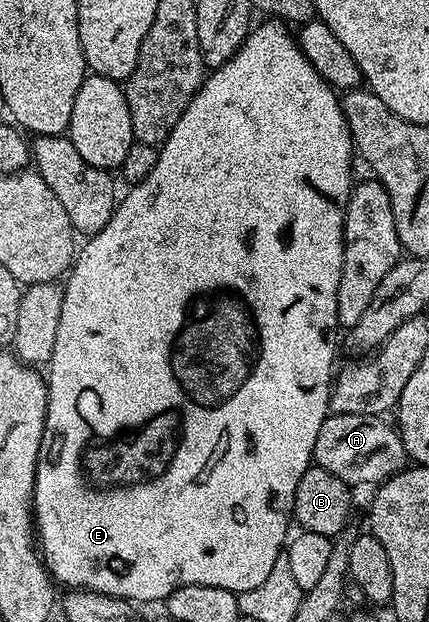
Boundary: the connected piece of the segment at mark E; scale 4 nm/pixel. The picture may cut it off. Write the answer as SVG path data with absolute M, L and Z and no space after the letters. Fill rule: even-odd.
M268 19L268 20L265 20L265 22L266 22L266 23L265 23L265 25L260 25L260 24L257 24L257 25L256 25L256 26L255 26L255 28L253 28L253 29L252 29L252 30L251 30L251 32L249 32L249 34L248 34L248 38L246 38L246 40L244 40L244 41L243 41L243 42L242 42L242 43L241 43L241 44L240 44L240 50L239 50L239 51L237 51L237 52L236 52L236 54L234 54L234 55L233 55L233 57L232 57L232 58L230 58L230 60L228 60L228 61L227 61L227 63L225 63L225 64L224 64L224 65L223 65L223 67L221 67L221 69L213 69L213 70L211 70L211 72L209 72L209 73L208 73L208 74L207 74L207 76L205 76L205 79L204 79L204 82L203 82L203 83L202 83L202 84L200 84L200 89L199 89L199 90L198 90L198 92L196 92L196 94L195 94L195 95L194 95L194 99L190 99L190 103L189 103L189 104L188 104L188 106L187 106L187 107L186 107L186 111L182 111L182 119L178 119L178 123L174 123L174 131L170 131L170 135L169 135L169 136L168 136L168 137L167 137L167 139L165 139L165 140L164 140L164 143L163 143L163 145L161 145L161 146L159 146L159 149L158 149L158 150L159 150L159 153L158 153L158 155L157 155L157 162L156 162L156 163L154 163L154 167L153 167L153 170L152 170L152 171L150 171L150 173L149 173L149 175L147 175L147 176L146 176L146 179L142 179L142 181L141 181L141 182L138 182L138 184L137 184L137 185L134 185L134 186L131 186L131 188L129 188L129 189L128 189L128 190L127 190L127 192L129 192L129 193L128 193L128 194L126 194L126 195L125 195L125 197L124 197L124 194L123 194L123 196L121 196L121 197L120 197L120 198L119 198L119 201L118 201L118 204L117 204L117 207L116 207L116 209L115 209L115 210L114 210L114 212L112 212L112 214L111 214L111 215L110 215L110 223L106 223L106 227L102 227L102 231L98 231L98 232L97 232L97 233L94 233L94 234L91 234L91 236L89 236L89 237L88 237L88 238L87 238L87 240L85 240L85 241L88 241L88 242L86 242L86 243L85 243L85 245L84 245L84 242L83 242L83 245L82 245L82 248L81 248L81 249L80 249L80 250L79 250L79 252L77 252L77 254L76 254L76 256L75 256L75 258L74 258L74 264L73 264L73 266L72 266L72 268L71 268L71 270L70 270L70 272L69 272L69 273L68 273L68 274L67 274L67 277L66 277L66 280L65 280L65 281L64 281L64 282L63 282L63 285L62 285L62 290L63 290L63 295L64 295L64 302L63 302L63 303L62 303L62 309L61 309L61 318L60 318L60 319L58 319L58 329L57 329L57 339L56 339L56 340L55 340L55 341L54 341L54 347L53 347L53 353L52 353L52 357L51 357L51 358L49 358L49 360L48 360L48 361L47 361L47 364L46 364L46 370L48 370L48 373L47 373L47 372L46 372L46 380L47 380L47 382L48 382L48 418L47 418L47 419L46 419L46 423L45 423L45 424L44 424L44 434L43 434L43 435L42 435L42 443L41 443L41 444L40 444L40 458L39 458L39 459L38 459L38 463L37 463L37 464L36 464L36 482L35 482L35 483L34 483L34 491L33 491L33 492L32 492L32 512L33 512L33 514L34 514L34 529L35 529L35 532L36 532L36 533L37 533L37 534L38 534L38 548L39 548L39 551L40 551L40 555L41 555L41 557L43 557L43 559L44 559L44 568L45 568L45 569L47 569L47 570L48 570L48 572L49 572L49 574L50 574L50 576L51 576L51 578L52 578L52 580L53 580L53 582L55 582L55 584L56 584L56 585L57 585L57 586L60 586L60 587L67 587L67 588L68 588L68 589L89 589L89 590L90 590L90 591L94 591L94 592L95 592L95 593L105 593L105 594L106 594L106 595L110 595L110 596L111 596L111 597L123 597L123 598L124 598L124 600L125 600L125 601L131 601L131 602L133 602L133 603L139 603L139 601L160 601L160 602L163 602L163 601L164 601L164 600L165 600L165 599L167 599L167 597L168 597L168 596L169 596L169 595L171 595L171 593L173 593L173 592L174 592L174 591L178 591L178 587L186 587L186 586L187 586L187 585L205 585L205 586L206 586L206 587L222 587L222 588L223 588L223 589L225 589L225 590L226 590L226 591L230 591L230 592L231 592L231 593L234 593L234 594L239 594L239 593L242 593L242 592L246 592L246 591L251 591L251 590L253 590L253 589L254 589L254 587L259 587L259 586L261 586L261 584L262 584L262 583L263 583L263 582L265 582L265 580L266 580L266 577L267 577L267 576L268 576L268 575L270 575L270 571L272 571L272 570L274 570L274 561L275 561L275 560L276 560L276 559L278 559L278 555L279 555L279 554L280 554L280 552L281 552L281 551L282 551L282 550L283 550L283 549L284 549L284 548L285 548L285 545L286 545L286 542L287 542L287 541L288 541L288 540L289 540L289 537L290 537L290 532L289 532L289 533L288 533L288 521L289 521L289 525L290 525L290 522L291 522L291 521L292 521L292 520L293 520L293 516L292 516L292 508L293 508L293 507L294 507L294 491L298 491L298 479L302 479L302 475L306 475L306 471L307 471L307 470L308 470L308 469L309 469L309 468L310 468L310 466L311 466L311 465L312 465L312 464L313 464L313 459L312 459L312 452L313 452L313 451L314 451L314 439L318 439L318 431L319 431L319 430L320 430L320 429L321 429L321 428L322 428L322 423L323 423L323 422L324 422L324 420L325 420L325 419L327 419L327 418L328 418L328 415L329 415L329 412L330 412L330 402L331 402L331 399L332 399L332 386L333 386L333 384L334 384L334 368L333 368L333 369L332 369L332 364L334 364L334 363L335 363L335 361L336 361L336 333L337 333L337 334L338 334L338 326L337 326L337 323L336 323L336 312L337 312L337 311L338 311L338 279L339 279L339 278L340 278L340 276L341 276L341 275L342 275L342 267L343 267L343 266L344 266L344 208L345 208L345 207L346 207L346 206L347 206L347 205L348 205L348 199L349 199L349 197L351 197L351 195L352 195L352 190L353 190L353 188L354 188L354 176L353 176L353 177L352 177L352 157L353 157L353 161L354 161L354 146L353 146L353 144L352 144L352 136L351 136L351 135L350 135L350 131L349 131L349 130L348 130L348 124L347 124L347 123L346 123L346 119L345 119L345 118L344 118L344 112L343 112L343 111L342 111L342 107L341 107L341 106L340 106L340 103L341 103L341 98L340 98L340 97L339 97L339 96L338 96L338 93L337 93L337 90L335 90L335 89L333 89L333 88L332 88L332 86L330 86L330 85L327 85L327 84L326 84L326 82L325 82L325 81L324 81L324 80L323 80L323 79L322 79L322 75L318 75L318 71L314 71L314 67L310 67L310 59L306 59L306 55L302 55L302 51L301 51L301 50L300 50L300 43L299 43L299 40L297 40L297 38L296 38L296 37L295 37L295 36L293 36L293 34L292 34L292 37L291 37L291 35L290 35L290 34L288 34L288 29L289 29L289 26L288 26L288 25L287 25L287 24L285 24L285 22L283 22L283 21L281 21L281 20L279 20L279 19Z

